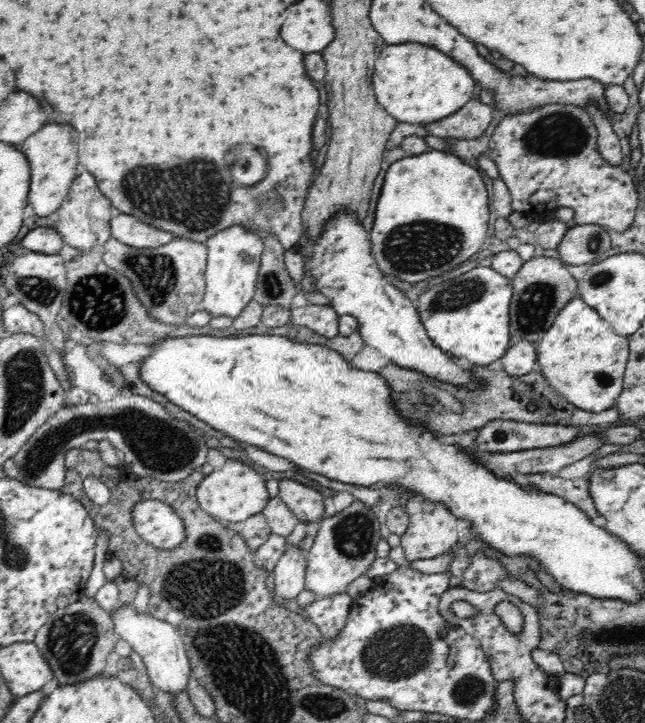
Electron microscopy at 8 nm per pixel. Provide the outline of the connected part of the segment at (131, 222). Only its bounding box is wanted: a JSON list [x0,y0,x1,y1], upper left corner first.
[110,213,174,249]

